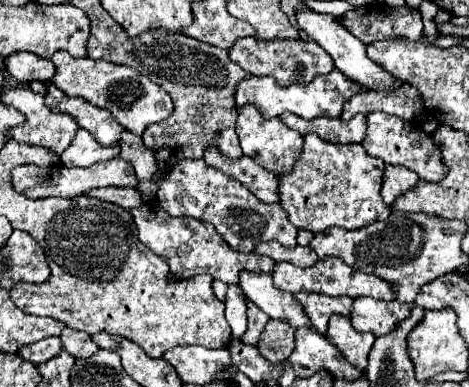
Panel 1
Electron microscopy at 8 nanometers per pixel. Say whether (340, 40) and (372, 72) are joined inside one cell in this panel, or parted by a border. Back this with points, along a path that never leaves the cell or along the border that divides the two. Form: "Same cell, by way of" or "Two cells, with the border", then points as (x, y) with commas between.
Same cell, by way of (342, 50)

